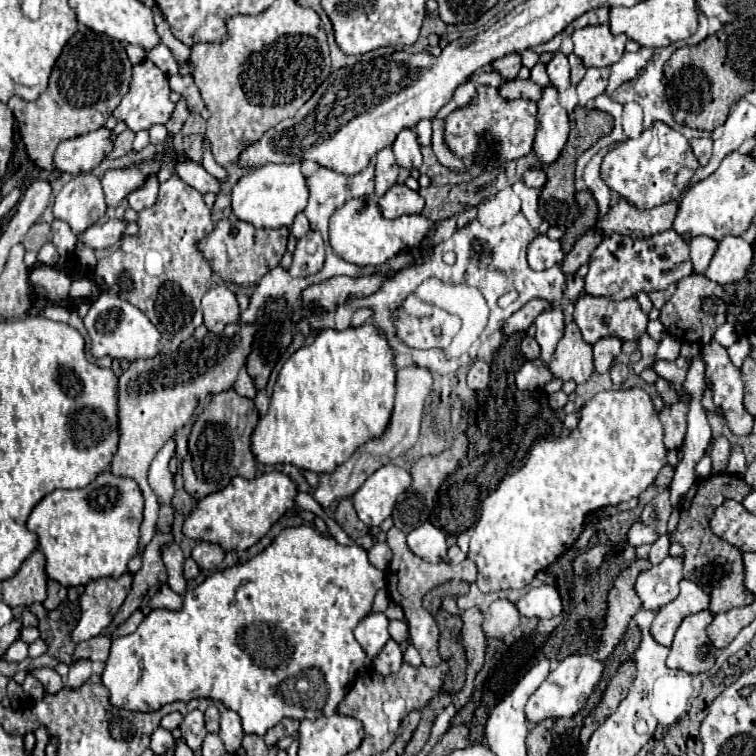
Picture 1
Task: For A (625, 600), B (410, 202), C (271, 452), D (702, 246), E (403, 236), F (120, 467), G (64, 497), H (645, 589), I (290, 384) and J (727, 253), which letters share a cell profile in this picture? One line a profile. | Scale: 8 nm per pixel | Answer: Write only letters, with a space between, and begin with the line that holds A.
A
B
C I
D
E
F
G
H
J

